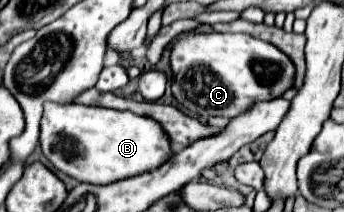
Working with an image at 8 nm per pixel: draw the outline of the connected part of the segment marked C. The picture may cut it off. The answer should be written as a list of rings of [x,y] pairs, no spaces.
[[[183,34],[171,52],[173,96],[199,118],[235,118],[255,102],[281,98],[295,80],[295,64],[277,46],[249,34]]]

